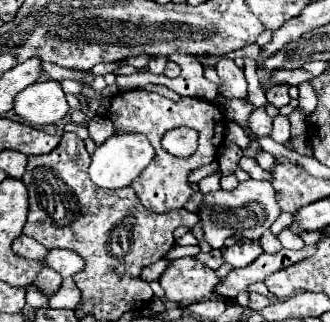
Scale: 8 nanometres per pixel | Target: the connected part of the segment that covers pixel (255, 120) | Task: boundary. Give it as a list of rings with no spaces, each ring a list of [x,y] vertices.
[[[262,106],[262,108],[256,108],[256,110],[250,114],[250,128],[252,128],[252,132],[254,132],[258,138],[270,136],[270,132],[272,132],[272,118],[266,114],[264,106]]]

